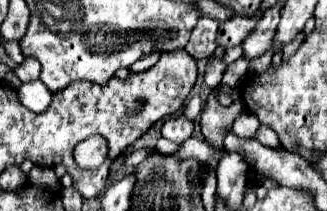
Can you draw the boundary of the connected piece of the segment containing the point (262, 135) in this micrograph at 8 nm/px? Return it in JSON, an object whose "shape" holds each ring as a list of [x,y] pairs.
{"shape":[[[261,126],[261,128],[257,130],[257,138],[261,140],[261,144],[265,144],[265,146],[269,146],[269,148],[279,148],[279,146],[281,146],[277,134],[275,134],[273,130],[269,130],[269,126]]]}

